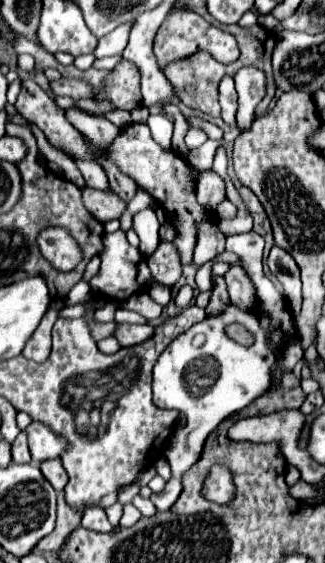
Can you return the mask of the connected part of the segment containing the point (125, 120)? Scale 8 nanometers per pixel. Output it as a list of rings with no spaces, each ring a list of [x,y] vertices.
[[[116,108],[113,111],[107,113],[94,113],[91,111],[87,111],[91,115],[96,115],[98,117],[104,117],[111,121],[117,127],[125,128],[126,126],[133,123],[130,112],[126,110],[121,110]]]

